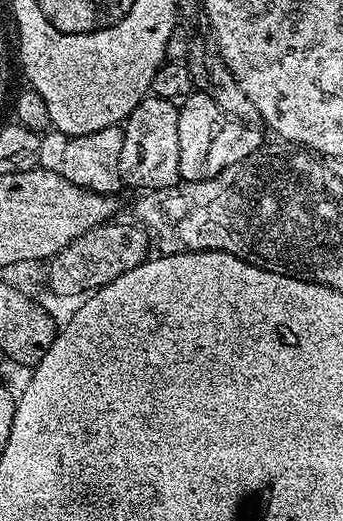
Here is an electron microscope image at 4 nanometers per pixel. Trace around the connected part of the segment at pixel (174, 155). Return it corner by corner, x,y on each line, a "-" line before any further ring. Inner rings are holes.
147,94
132,109
122,127
122,148
118,174
127,188
139,187
139,192
159,191
180,182
180,129
178,103

